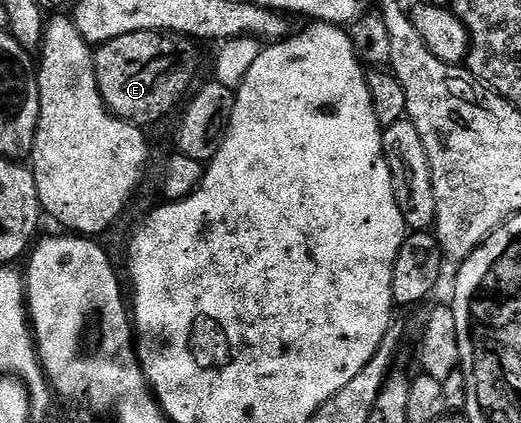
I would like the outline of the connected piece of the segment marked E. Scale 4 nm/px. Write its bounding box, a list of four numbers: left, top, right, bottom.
[93,30,197,128]

